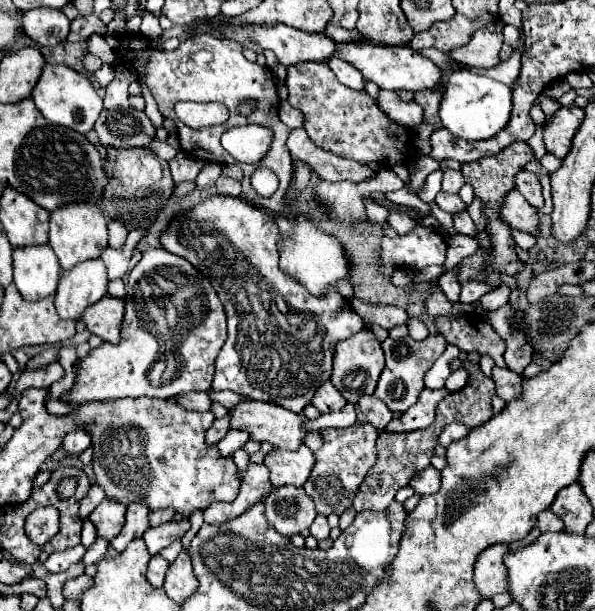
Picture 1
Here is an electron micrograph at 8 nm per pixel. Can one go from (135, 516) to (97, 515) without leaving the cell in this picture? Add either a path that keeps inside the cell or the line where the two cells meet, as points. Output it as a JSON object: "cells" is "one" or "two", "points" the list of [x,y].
{"cells":"two","points":[[109,542],[112,541],[114,537],[117,537],[120,534],[120,531],[122,531],[124,523],[126,522],[127,506]]}

